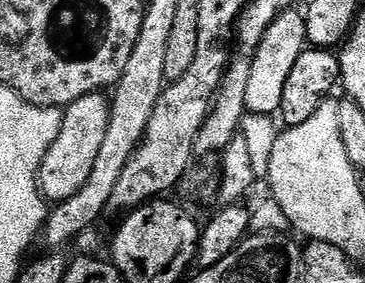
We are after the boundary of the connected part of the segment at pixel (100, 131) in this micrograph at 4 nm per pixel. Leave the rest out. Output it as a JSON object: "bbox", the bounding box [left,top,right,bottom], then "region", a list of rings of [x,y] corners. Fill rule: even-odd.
{"bbox":[38,94,110,202],"region":[[[104,94],[83,96],[78,102],[69,104],[63,109],[63,114],[64,121],[60,127],[60,133],[58,138],[54,138],[42,162],[38,181],[41,193],[52,202],[74,198],[74,194],[78,194],[78,190],[86,186],[90,172],[94,170],[98,152],[102,150],[102,144],[108,133],[110,100]]]}

